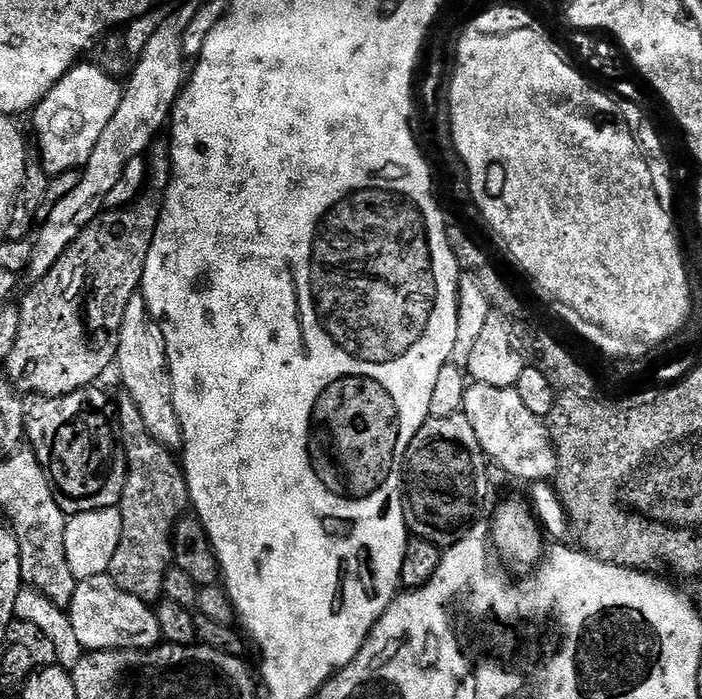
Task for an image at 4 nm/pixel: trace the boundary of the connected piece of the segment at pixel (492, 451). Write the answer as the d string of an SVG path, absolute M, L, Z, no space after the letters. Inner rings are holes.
M475 382L469 383L462 415L474 426L478 434L480 448L485 457L505 477L527 482L548 482L556 475L556 452L552 449L552 439L548 436L545 421L530 414L515 387L498 389Z

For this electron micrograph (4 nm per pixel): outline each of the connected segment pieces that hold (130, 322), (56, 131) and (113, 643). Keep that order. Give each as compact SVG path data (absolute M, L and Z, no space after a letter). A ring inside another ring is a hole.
M138 294L130 298L130 306L126 306L126 314L122 314L122 330L118 338L115 367L120 368L120 380L124 383L123 391L130 398L134 398L138 410L142 412L146 430L150 430L150 434L162 446L169 450L179 449L184 439L182 426L178 422L178 416L174 414L166 338L162 338L162 330L150 314L143 295Z
M84 63L71 68L32 112L40 146L39 161L44 171L54 178L76 166L83 168L88 164L95 143L114 118L123 96L123 87L115 77L110 77L93 63Z
M107 574L79 581L66 611L70 618L70 626L74 626L74 634L78 637L84 652L105 652L106 650L143 652L146 648L155 648L162 640L155 611L145 601L134 598L134 594L119 588Z

